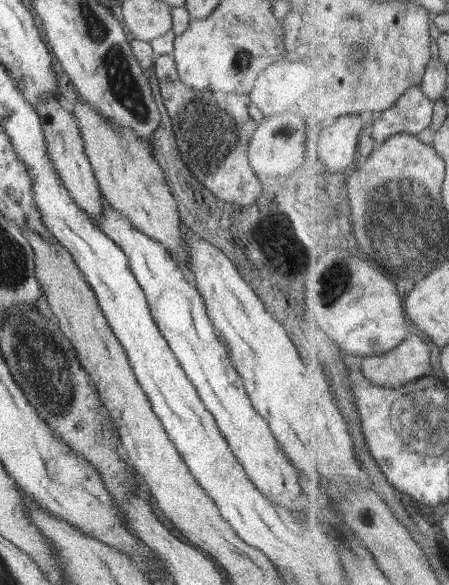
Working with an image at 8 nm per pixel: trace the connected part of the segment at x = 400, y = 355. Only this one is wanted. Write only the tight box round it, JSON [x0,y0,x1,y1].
[361,337,432,388]

